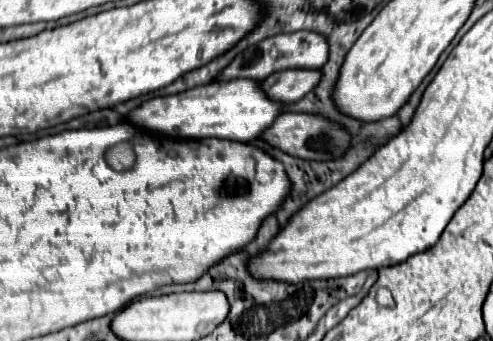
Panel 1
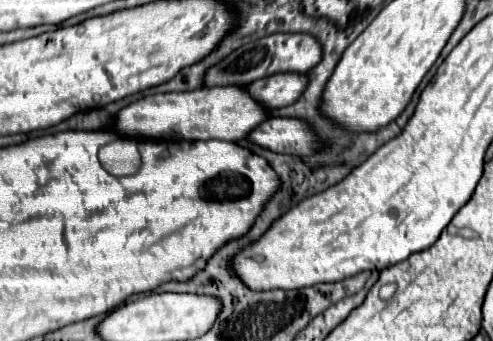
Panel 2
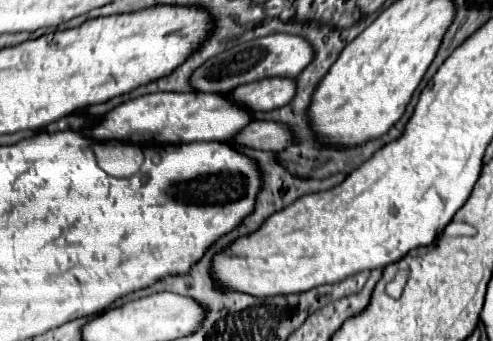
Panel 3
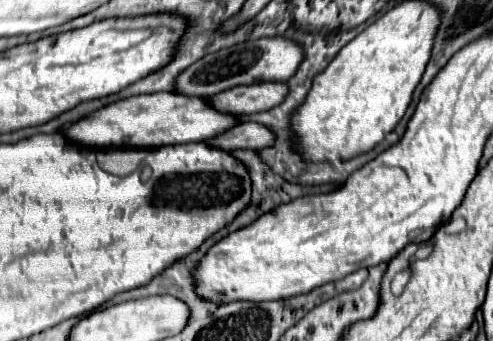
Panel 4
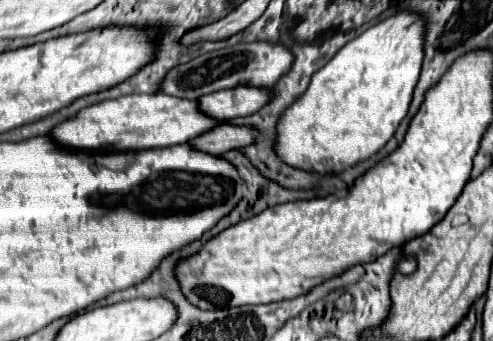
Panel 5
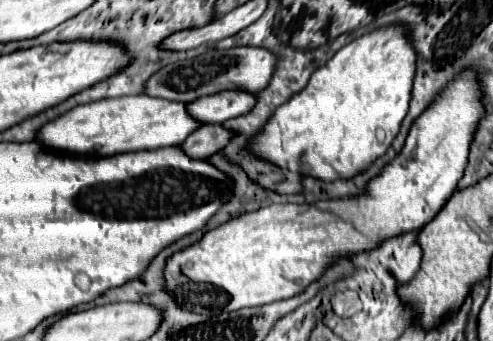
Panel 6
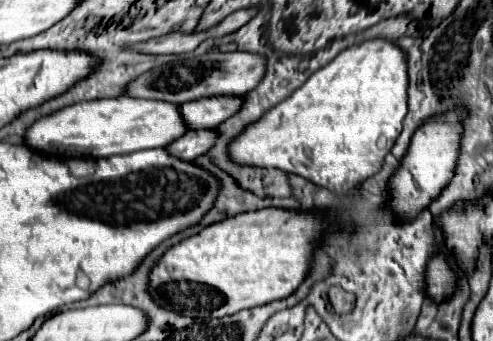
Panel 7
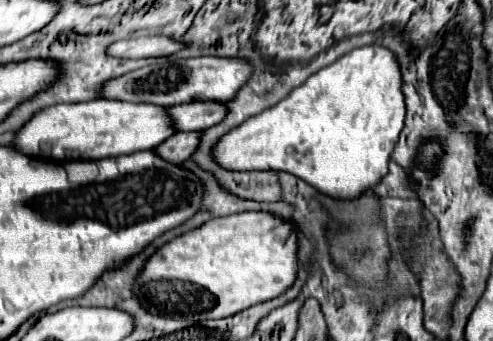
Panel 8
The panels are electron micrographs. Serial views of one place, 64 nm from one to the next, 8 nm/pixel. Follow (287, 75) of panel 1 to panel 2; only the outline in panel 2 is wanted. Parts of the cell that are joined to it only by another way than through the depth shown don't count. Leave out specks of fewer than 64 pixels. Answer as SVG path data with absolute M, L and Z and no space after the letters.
M280 72L248 84L248 92L268 110L294 104L302 96L304 88L308 88L308 74L298 72Z

